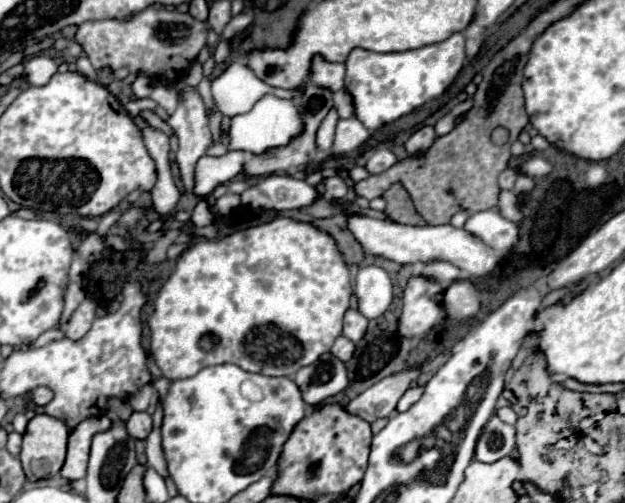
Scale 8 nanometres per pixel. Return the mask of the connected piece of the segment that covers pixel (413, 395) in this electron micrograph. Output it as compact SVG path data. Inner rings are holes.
M415 387L415 389L407 389L403 393L403 397L397 403L397 411L407 411L411 405L415 405L423 395L423 387Z

